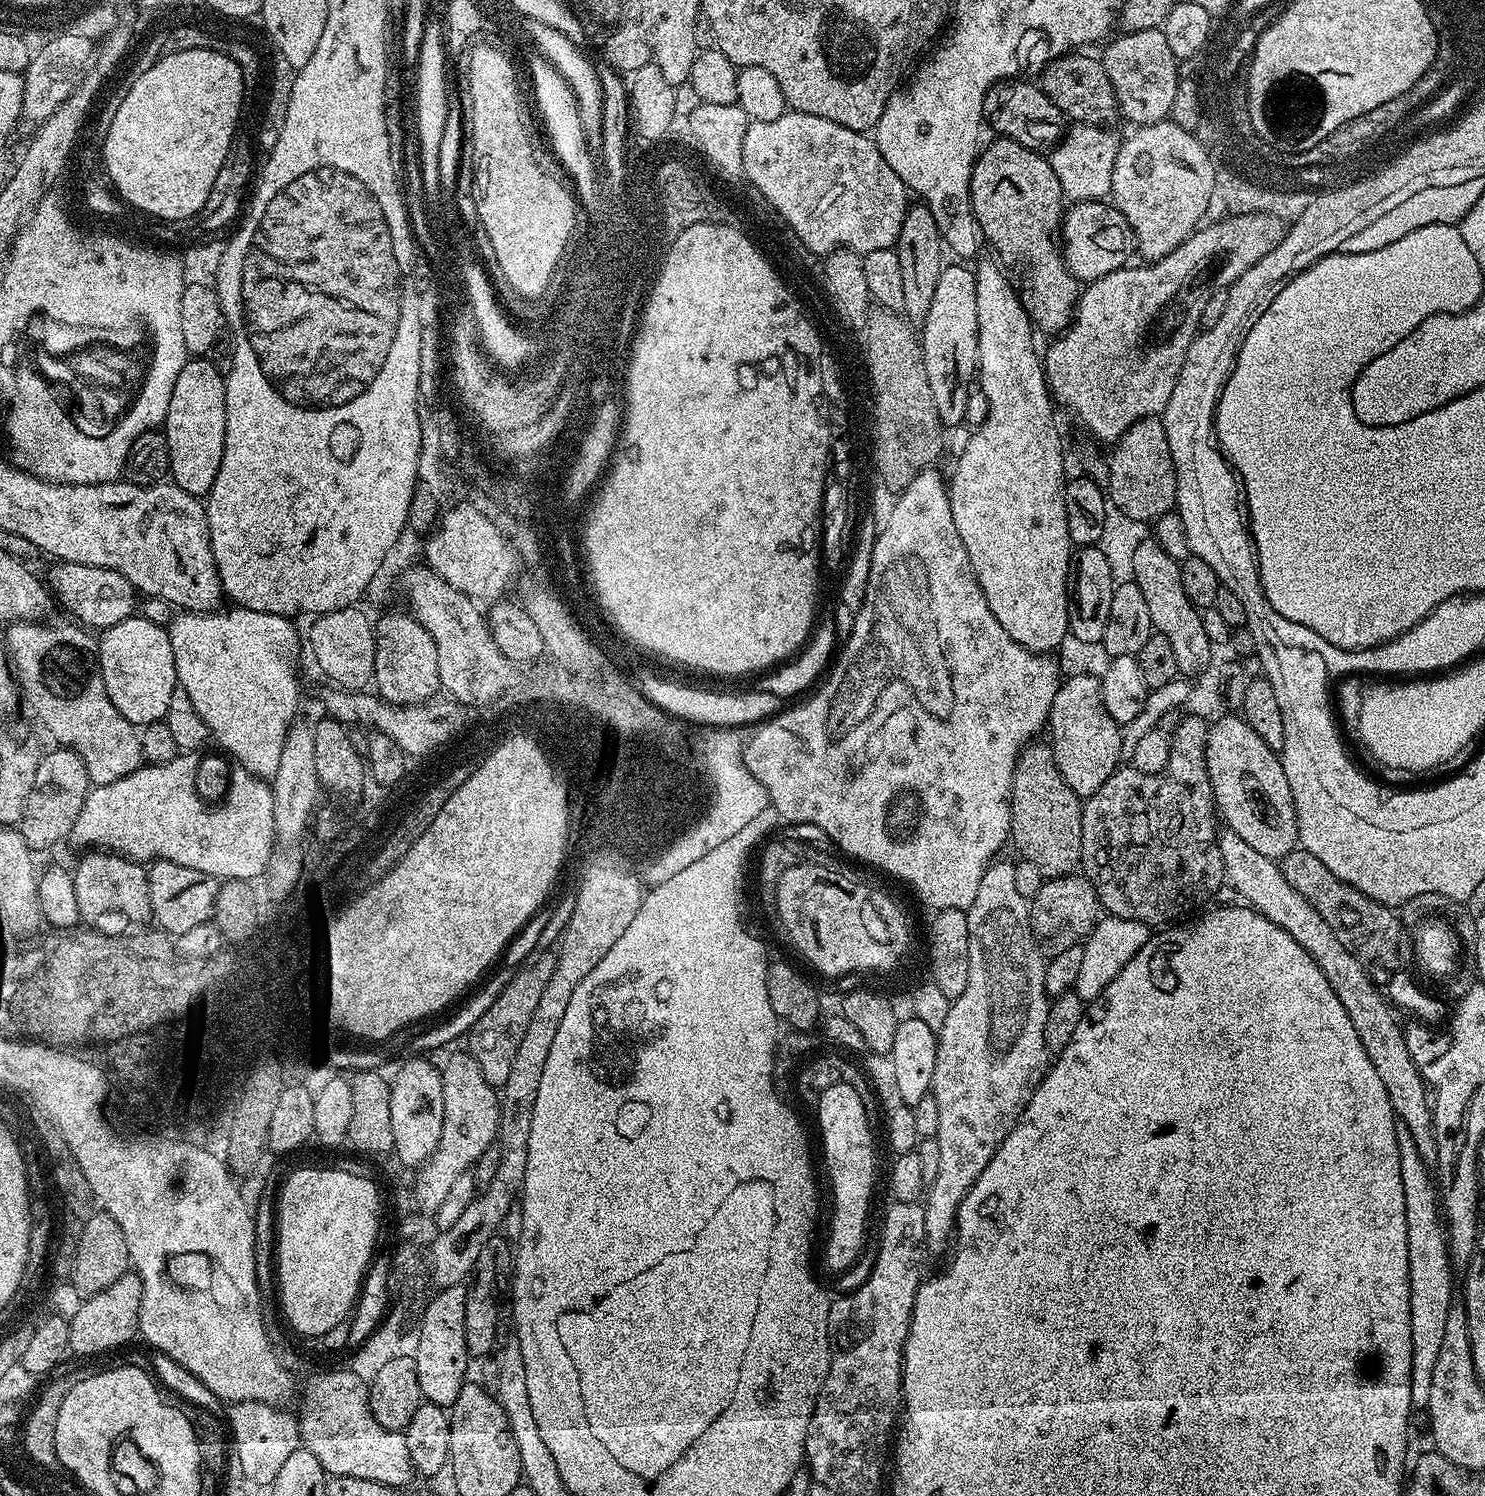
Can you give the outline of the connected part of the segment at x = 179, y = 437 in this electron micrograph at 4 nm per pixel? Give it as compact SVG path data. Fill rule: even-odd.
M190 358L184 363L178 374L178 382L174 382L174 394L170 394L170 410L166 410L166 418L162 425L170 450L168 471L171 483L177 484L182 490L186 490L186 494L197 498L207 497L209 490L214 486L214 478L218 478L226 442L226 376L210 361L208 358Z

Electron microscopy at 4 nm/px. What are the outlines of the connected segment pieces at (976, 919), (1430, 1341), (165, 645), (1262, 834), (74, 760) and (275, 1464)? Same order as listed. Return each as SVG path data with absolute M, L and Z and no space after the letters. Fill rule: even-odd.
M997 858L988 865L987 870L982 874L982 882L978 882L978 894L974 894L974 902L966 909L968 933L970 934L970 954L968 955L970 970L966 977L966 990L962 990L960 997L951 1001L949 1013L946 1014L946 1020L942 1023L942 1028L936 1038L934 1078L930 1094L934 1098L934 1102L938 1102L938 1130L934 1137L938 1142L938 1178L934 1178L934 1182L927 1185L926 1199L923 1201L926 1214L926 1244L929 1249L940 1248L947 1240L949 1243L956 1226L956 1215L960 1209L960 1203L966 1198L970 1186L974 1186L974 1182L978 1182L978 1174L982 1174L982 1170L986 1170L990 1158L994 1158L998 1146L1002 1146L1006 1134L1010 1134L1010 1130L1018 1122L1022 1110L1026 1110L1030 1098L1036 1093L1036 1087L1044 1081L1050 1067L1050 1053L1044 1037L1046 1014L1050 1003L1050 997L1046 990L1046 974L1044 973L1046 956L1040 945L1036 943L1036 937L1032 934L1032 919L1028 913L1030 904L1026 897L1018 894L1018 886L1014 883L1015 869L1015 863L1011 859L1008 861Z
M1400 1126L1396 1129L1396 1137L1398 1158L1402 1166L1402 1194L1406 1197L1406 1246L1410 1262L1410 1338L1412 1339L1410 1398L1413 1409L1424 1410L1430 1402L1430 1381L1434 1374L1434 1366L1438 1363L1438 1353L1442 1351L1442 1337L1446 1334L1446 1318L1454 1306L1453 1261L1448 1250L1446 1224L1442 1219L1437 1181L1429 1165L1422 1162L1416 1140L1411 1132Z
M134 614L118 626L103 629L98 640L100 677L110 694L110 702L130 723L137 726L153 724L164 719L166 706L170 706L170 694L177 688L174 646L170 646L168 629L146 622L146 618Z
M1224 714L1217 724L1213 723L1208 730L1208 745L1206 746L1206 766L1210 774L1210 786L1212 787L1212 797L1216 799L1216 810L1221 821L1224 820L1226 828L1238 834L1243 842L1246 842L1251 849L1258 850L1259 854L1264 854L1274 861L1279 861L1281 856L1290 854L1292 848L1297 847L1300 831L1298 830L1298 822L1296 821L1296 811L1294 810L1294 798L1290 794L1290 782L1286 782L1286 770L1282 770L1280 765L1280 757L1273 748L1266 746L1266 742L1262 742L1255 730L1250 730L1250 726L1245 722L1243 715L1240 714Z
M56 746L53 749L53 752L43 753L40 756L40 761L34 774L34 786L26 798L18 825L22 838L28 843L28 847L33 850L52 848L59 840L65 839L67 841L71 837L72 827L78 818L78 810L82 810L82 802L88 797L88 789L90 787L86 766L82 762L82 758L78 758L78 754L74 750L63 746Z
M237 1400L226 1417L227 1427L237 1434L240 1456L244 1471L254 1480L278 1478L278 1470L290 1459L296 1448L301 1447L300 1426L295 1415L292 1416L283 1407L262 1403L260 1400Z

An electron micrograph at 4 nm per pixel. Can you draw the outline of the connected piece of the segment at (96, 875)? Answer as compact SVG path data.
M88 850L85 856L77 862L72 872L74 882L74 895L78 898L78 910L85 921L96 920L99 916L108 916L111 912L117 912L128 920L133 920L136 926L143 925L152 915L150 906L150 894L148 893L148 868L143 863L129 860L127 856L119 855L107 850Z

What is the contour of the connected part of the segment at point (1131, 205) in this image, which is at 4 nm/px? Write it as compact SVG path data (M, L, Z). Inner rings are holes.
M1171 118L1159 120L1156 124L1145 124L1132 130L1128 137L1120 140L1118 158L1114 158L1114 174L1110 200L1114 207L1128 220L1136 235L1135 251L1145 261L1161 260L1166 254L1178 250L1185 238L1201 227L1204 215L1212 208L1208 194L1216 183L1211 168L1205 160L1206 150L1199 142L1192 140L1186 130Z

